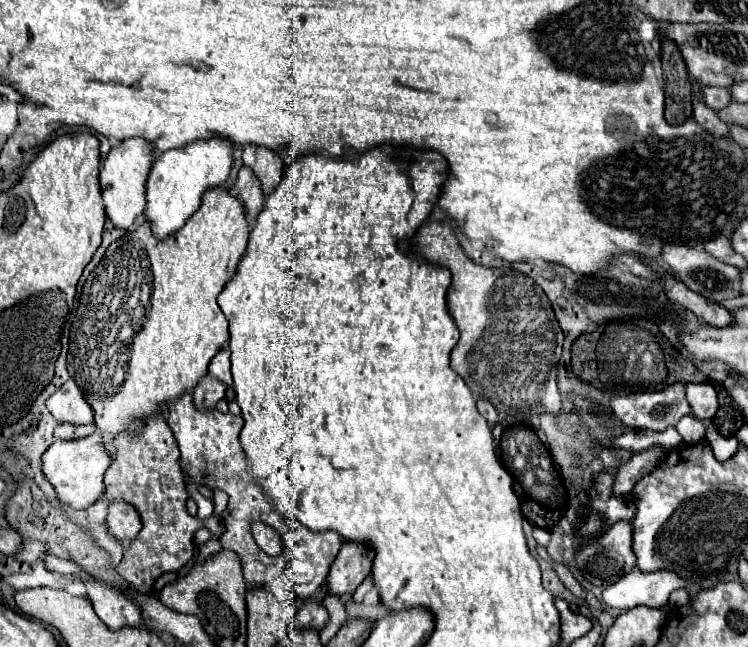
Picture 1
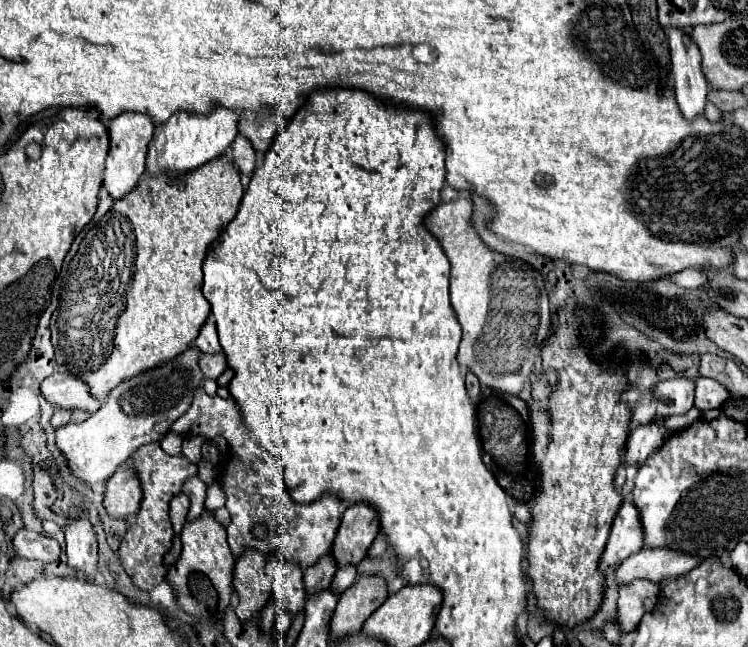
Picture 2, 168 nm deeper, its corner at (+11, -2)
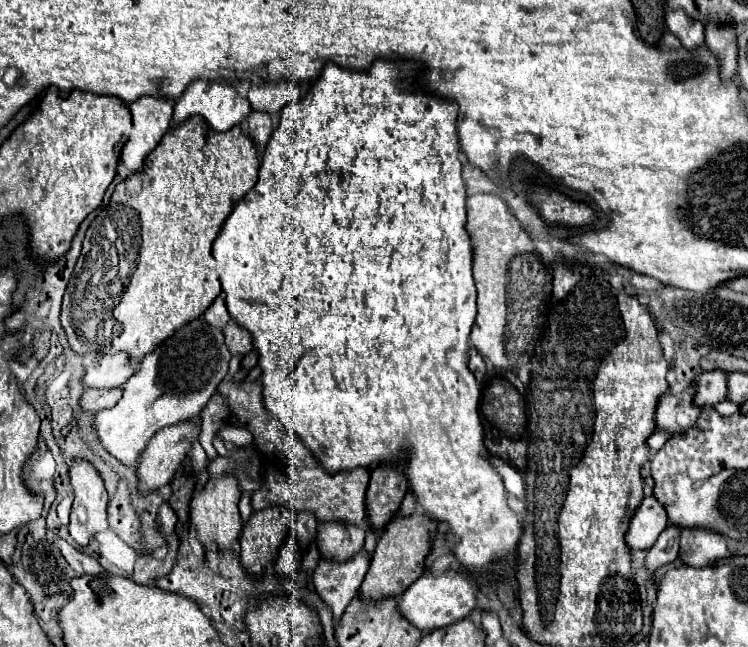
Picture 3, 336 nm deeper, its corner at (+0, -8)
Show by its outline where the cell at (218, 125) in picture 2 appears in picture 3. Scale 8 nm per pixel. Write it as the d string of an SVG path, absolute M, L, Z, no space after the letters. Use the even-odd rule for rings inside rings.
M196 80L186 88L182 98L176 100L172 124L180 126L180 124L184 124L184 120L190 120L192 116L200 116L214 132L228 132L234 126L240 126L244 122L244 116L248 116L248 112L250 112L250 102L236 92L234 82Z

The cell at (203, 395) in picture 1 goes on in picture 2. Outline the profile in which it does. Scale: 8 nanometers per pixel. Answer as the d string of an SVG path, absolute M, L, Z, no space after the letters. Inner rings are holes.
M223 352L201 356L201 370L205 378L219 378L225 372L225 368L227 368L227 358Z

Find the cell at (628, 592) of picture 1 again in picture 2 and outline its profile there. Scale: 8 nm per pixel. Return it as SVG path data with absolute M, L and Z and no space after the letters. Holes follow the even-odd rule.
M645 546L641 552L631 554L621 562L615 576L619 584L631 582L633 578L649 578L661 582L691 572L699 564L699 556L691 556L671 548Z

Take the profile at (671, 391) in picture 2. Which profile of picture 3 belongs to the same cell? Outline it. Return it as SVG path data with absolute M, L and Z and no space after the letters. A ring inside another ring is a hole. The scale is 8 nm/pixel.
M702 372L694 380L696 396L694 406L706 408L722 402L726 398L726 374L724 372Z

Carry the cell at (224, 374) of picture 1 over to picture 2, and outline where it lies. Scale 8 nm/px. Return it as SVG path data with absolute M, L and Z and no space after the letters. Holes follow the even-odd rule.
M209 316L205 320L205 324L199 330L199 336L195 340L195 346L205 354L205 352L213 352L213 350L221 350L219 346L219 336L217 336L217 326L213 316Z

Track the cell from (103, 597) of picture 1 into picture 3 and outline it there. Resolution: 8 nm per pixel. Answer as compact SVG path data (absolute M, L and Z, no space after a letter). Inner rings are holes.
M76 460L72 464L70 486L74 490L74 504L70 512L68 530L80 546L88 546L98 532L108 528L108 494L96 470L84 460Z

